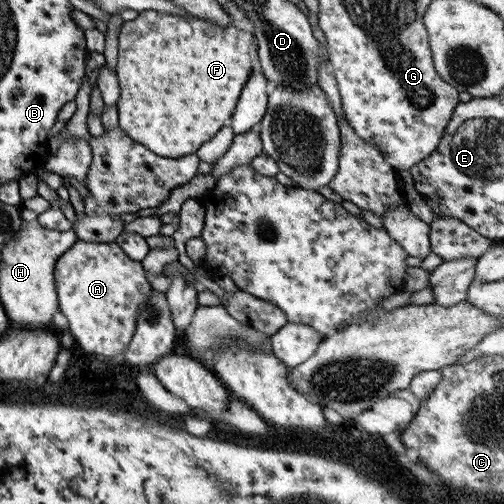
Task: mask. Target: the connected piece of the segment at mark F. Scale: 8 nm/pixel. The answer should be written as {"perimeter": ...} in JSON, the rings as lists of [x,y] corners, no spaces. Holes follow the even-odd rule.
{"perimeter":[[[143,10],[131,21],[124,21],[121,26],[121,32],[118,36],[118,58],[116,58],[116,70],[118,84],[120,87],[120,98],[116,108],[118,110],[118,120],[120,120],[120,129],[136,143],[143,144],[148,150],[155,152],[158,156],[167,158],[181,158],[181,156],[196,152],[200,146],[210,141],[222,127],[224,122],[232,118],[236,104],[240,100],[240,93],[249,79],[254,62],[258,61],[257,41],[253,32],[250,30],[238,28],[234,24],[229,26],[220,26],[207,20],[202,20],[198,16],[189,14],[189,16],[176,16],[175,14],[166,14],[157,10]],[[251,50],[255,50],[252,55]]]}

